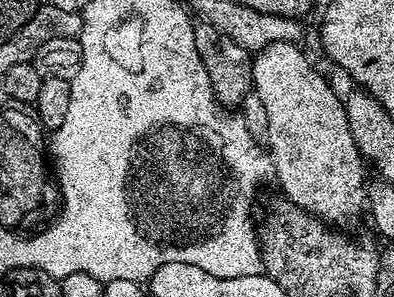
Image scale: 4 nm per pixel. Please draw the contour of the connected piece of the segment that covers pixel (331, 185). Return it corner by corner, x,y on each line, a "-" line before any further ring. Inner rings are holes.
295,43
266,45
262,57
252,61
252,87
254,93
262,93
259,110
264,110
264,123
268,126
267,150
272,157
274,179
284,190
283,198
289,203
309,211
328,225
348,223
362,215
366,203
366,162
360,155
350,133
350,122
346,119
344,99
312,68
312,63
300,52

